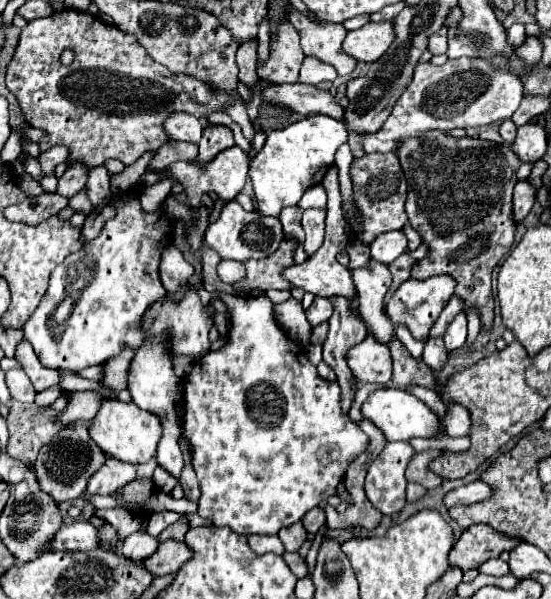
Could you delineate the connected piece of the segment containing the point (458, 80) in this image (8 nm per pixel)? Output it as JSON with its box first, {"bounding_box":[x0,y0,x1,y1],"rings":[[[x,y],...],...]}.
{"bounding_box":[362,55,524,153],"rings":[[[494,55],[490,59],[448,59],[440,67],[420,61],[410,85],[398,99],[384,127],[378,133],[364,135],[362,147],[366,153],[388,153],[396,151],[400,139],[420,137],[430,129],[448,133],[454,127],[482,127],[510,119],[524,97],[522,91],[524,87],[520,77],[510,73],[510,63],[502,55]]]}

